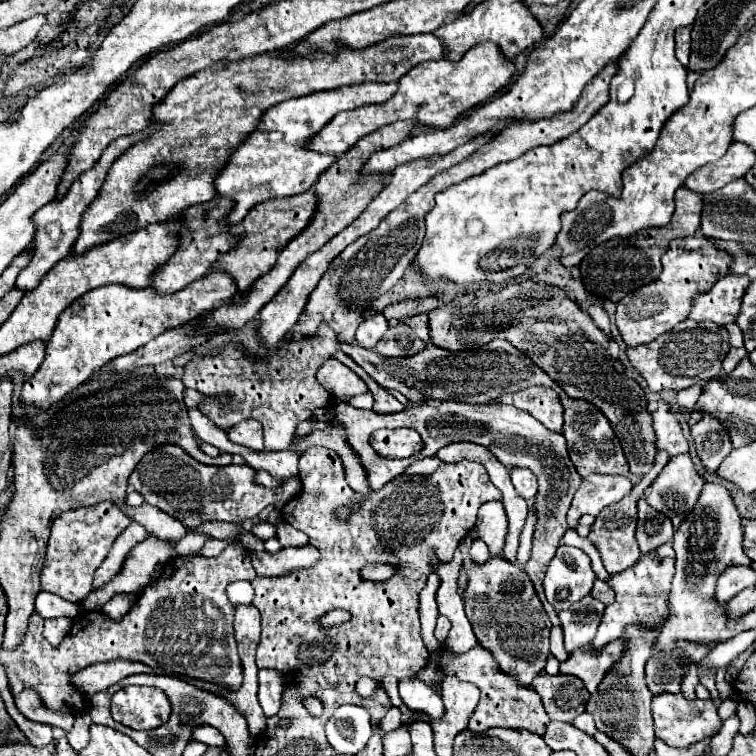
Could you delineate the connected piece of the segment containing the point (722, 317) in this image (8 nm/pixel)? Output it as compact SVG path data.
M730 273L722 277L712 287L712 291L704 293L704 297L696 297L696 301L692 303L692 313L688 317L694 321L710 319L718 325L734 323L740 313L742 297L750 283L752 279L748 275Z

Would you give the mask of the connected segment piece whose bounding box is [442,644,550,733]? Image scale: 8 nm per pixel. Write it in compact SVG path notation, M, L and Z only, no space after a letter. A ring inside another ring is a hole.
M480 644L454 659L450 659L448 655L442 655L442 665L446 665L446 675L454 675L458 679L464 679L464 673L468 673L468 682L480 689L480 701L469 720L467 727L469 730L480 733L491 727L500 727L528 729L528 731L538 733L540 729L544 729L544 723L550 721L548 715L544 713L544 705L540 697L536 695L536 691L520 687L514 677L504 675L498 669L496 661L492 661L492 655Z

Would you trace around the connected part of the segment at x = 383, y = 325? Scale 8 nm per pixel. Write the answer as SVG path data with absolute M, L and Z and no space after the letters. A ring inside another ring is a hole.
M382 313L372 315L370 319L366 319L358 329L356 329L356 343L364 345L366 349L374 349L376 341L380 341L380 337L388 331L388 321Z

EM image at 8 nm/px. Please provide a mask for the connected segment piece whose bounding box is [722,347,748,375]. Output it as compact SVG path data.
M730 349L728 351L728 357L724 359L724 365L722 365L722 369L724 369L724 373L728 375L728 373L732 373L734 371L734 367L744 359L748 355L748 351L746 349Z

